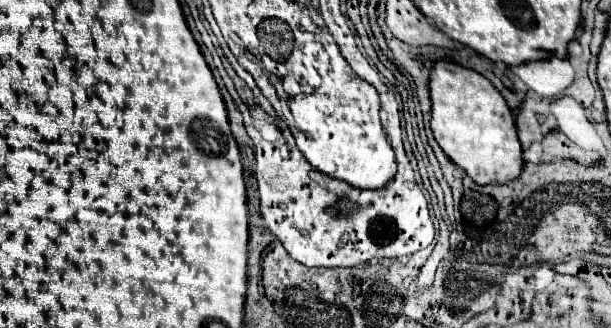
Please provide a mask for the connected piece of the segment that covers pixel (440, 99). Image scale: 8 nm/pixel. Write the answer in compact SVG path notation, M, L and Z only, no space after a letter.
M435 61L429 77L431 89L431 131L453 163L481 183L503 183L521 173L523 157L517 139L515 121L501 93L489 79L473 69L461 67L453 61Z

